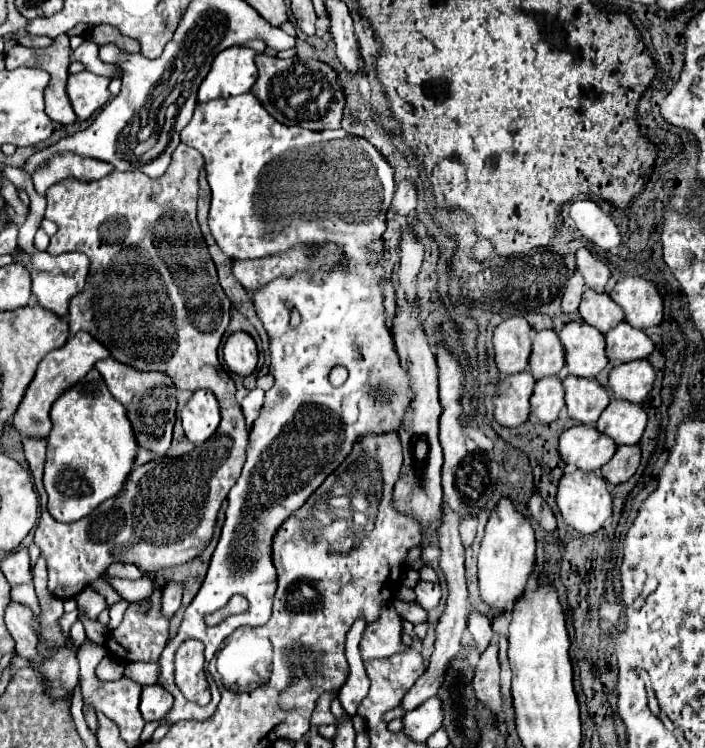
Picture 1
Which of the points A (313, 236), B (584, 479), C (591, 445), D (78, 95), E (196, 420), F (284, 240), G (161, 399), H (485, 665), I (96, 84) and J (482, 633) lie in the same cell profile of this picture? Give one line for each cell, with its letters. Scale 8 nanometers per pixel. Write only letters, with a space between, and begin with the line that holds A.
A F
B
C
D I
E
G
H
J

